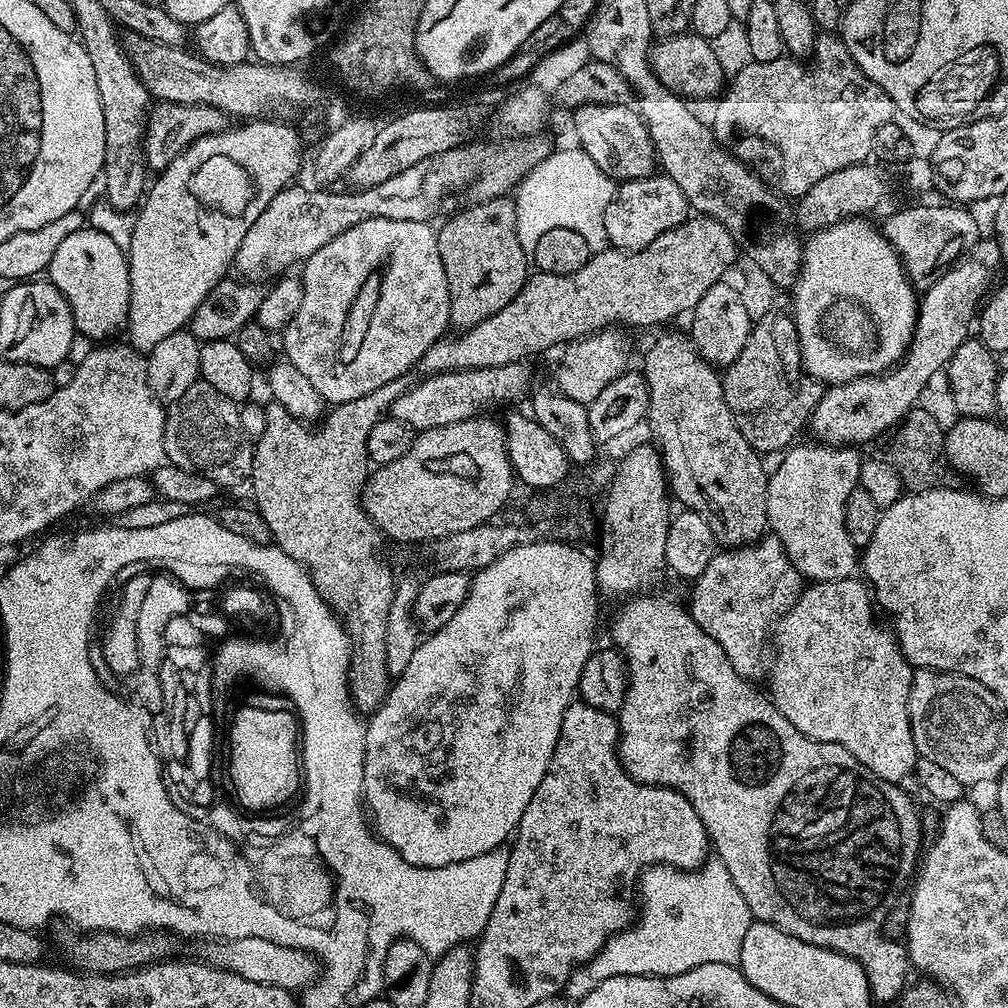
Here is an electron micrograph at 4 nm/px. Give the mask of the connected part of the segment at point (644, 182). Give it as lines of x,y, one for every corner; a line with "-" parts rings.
667,174
643,176
637,180
623,181
617,187
610,206
606,206
606,234
608,243
626,252
636,252
639,248
650,246
658,234
674,230
683,220
688,219
690,209
682,186
671,180

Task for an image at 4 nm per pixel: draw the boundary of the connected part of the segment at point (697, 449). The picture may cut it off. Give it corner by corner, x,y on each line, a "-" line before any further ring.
664,332
648,348
644,356
642,373
649,390
646,427
652,431
651,439
664,461
664,470
670,481
670,492
681,500
689,512
699,512
714,530
717,545
741,548
744,544
754,544
765,535
769,527
766,498
768,497
769,469
764,469
761,453
746,442
742,430
730,414
724,397
724,381
721,373
709,364
689,333

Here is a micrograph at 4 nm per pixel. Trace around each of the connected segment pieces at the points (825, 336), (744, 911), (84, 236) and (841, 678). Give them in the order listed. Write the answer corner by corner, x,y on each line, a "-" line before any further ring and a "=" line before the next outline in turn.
871,219
839,220
828,228
811,233
804,244
804,260
791,293
790,312
796,321
804,369
816,380
829,385
845,384
859,376
878,376
895,368
904,359
916,334
917,289
908,279
896,247
877,225
875,228
868,220
=
709,858
695,870
675,868
671,864
653,864
644,869
642,877
638,882
638,892
642,897
642,915
635,923
625,928
623,932
612,935
604,943
602,950
594,959
589,960
587,964
581,964
577,967
571,978
568,979
566,996
569,1001
575,1002
581,1000
583,996
590,994
590,990
594,990
594,986
598,986
600,980
605,980
606,978
614,978
615,976
673,976
674,974
682,974
694,966
702,966
706,962
736,964
739,961
740,951
742,950
742,938
746,938
746,930
754,923
754,917
746,906
746,898
734,886
734,882
730,878
730,870
726,870
726,866
719,858
=
91,226
74,231
58,246
46,274
49,283
68,300
79,335
98,342
127,323
130,294
127,255
107,234
=
849,578
847,580
835,580
834,582
809,583
805,587
803,594
794,602
792,609
780,617
780,622
774,629
774,659
770,664
770,676
772,672
772,692
770,691
770,699
776,705
776,709
798,731
809,736
811,740
842,746
846,750
850,750
850,754
854,754
854,758
858,758
858,762
862,762
862,766
866,766
866,770
870,770
878,778
893,782
904,782
907,776
909,779
913,775
918,759
914,734
910,726
910,718
908,717
908,699
910,698
910,686
912,685
912,673
914,669
904,656
899,642
896,641
895,631
888,626
883,628
876,621
875,611
877,612
877,609
874,607
873,593
863,579

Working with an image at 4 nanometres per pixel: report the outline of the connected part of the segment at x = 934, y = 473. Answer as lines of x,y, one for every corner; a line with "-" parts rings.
917,406
909,410
897,424
876,437
875,455
898,473
898,478
902,478
909,493
947,488
953,483
954,469
944,453
944,433
945,429
940,428
935,414
927,412
924,406

